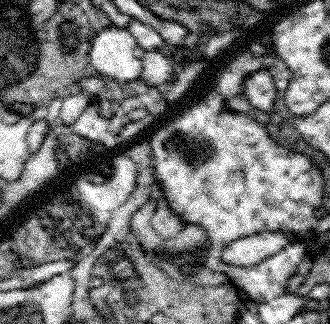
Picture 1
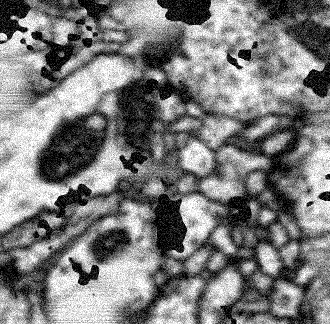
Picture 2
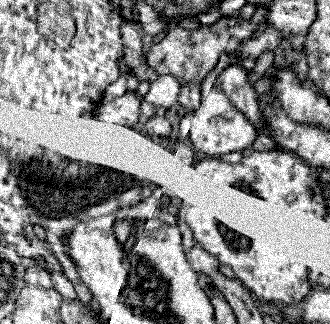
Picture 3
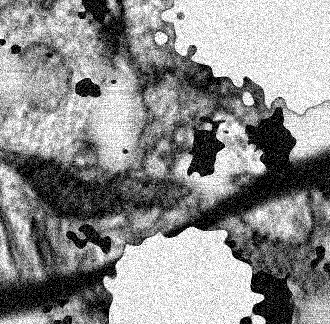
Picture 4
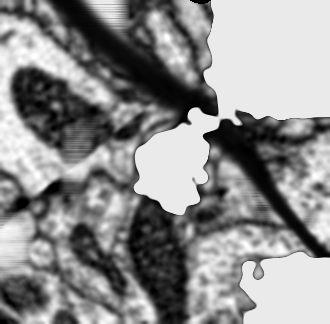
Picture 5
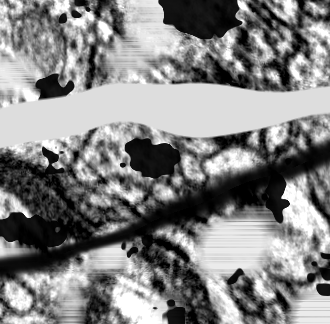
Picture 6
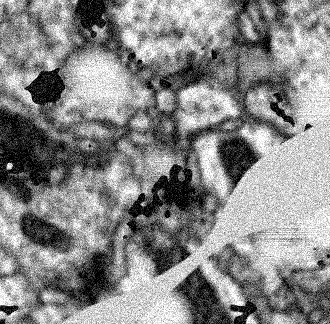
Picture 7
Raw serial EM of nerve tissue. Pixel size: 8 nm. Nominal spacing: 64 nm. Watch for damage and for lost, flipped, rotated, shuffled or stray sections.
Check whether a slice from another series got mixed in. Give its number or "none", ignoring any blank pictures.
1

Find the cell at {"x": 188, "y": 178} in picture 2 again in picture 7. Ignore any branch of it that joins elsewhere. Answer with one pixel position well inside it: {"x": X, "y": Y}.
{"x": 165, "y": 101}

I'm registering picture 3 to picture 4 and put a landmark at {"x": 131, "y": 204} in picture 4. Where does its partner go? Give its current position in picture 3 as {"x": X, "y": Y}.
{"x": 123, "y": 187}

